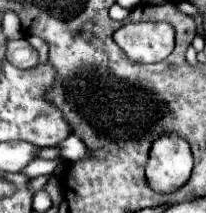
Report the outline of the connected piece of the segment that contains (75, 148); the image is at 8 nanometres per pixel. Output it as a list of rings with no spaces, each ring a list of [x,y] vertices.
[[[70,134],[64,142],[60,142],[58,148],[60,148],[60,158],[66,162],[78,162],[84,158],[92,158],[92,154],[88,154],[88,148],[84,146],[84,142],[80,138],[76,138],[74,134]]]

